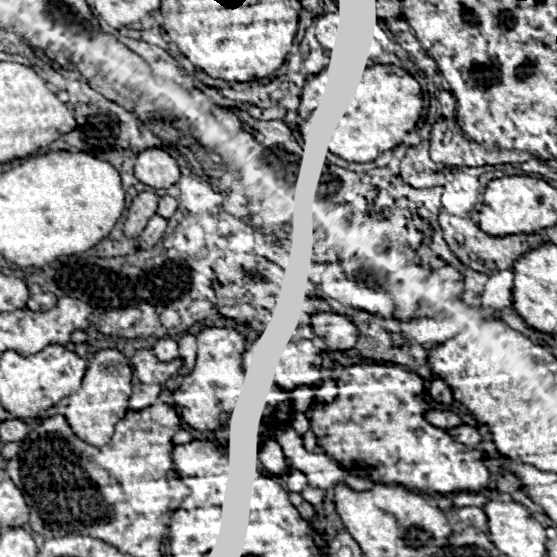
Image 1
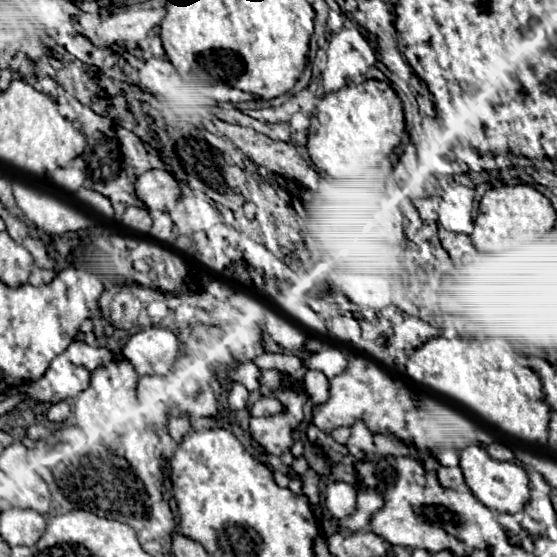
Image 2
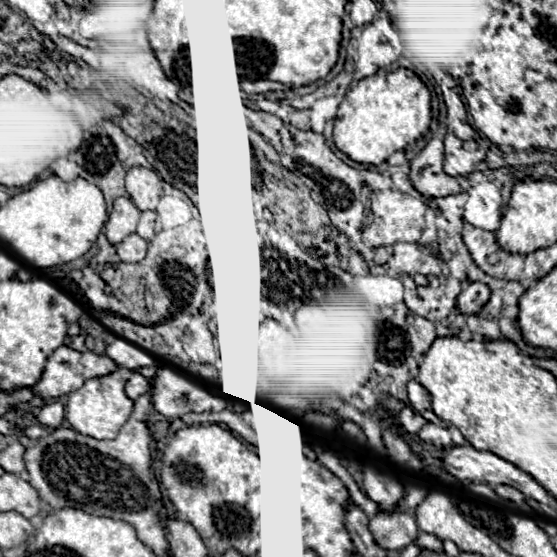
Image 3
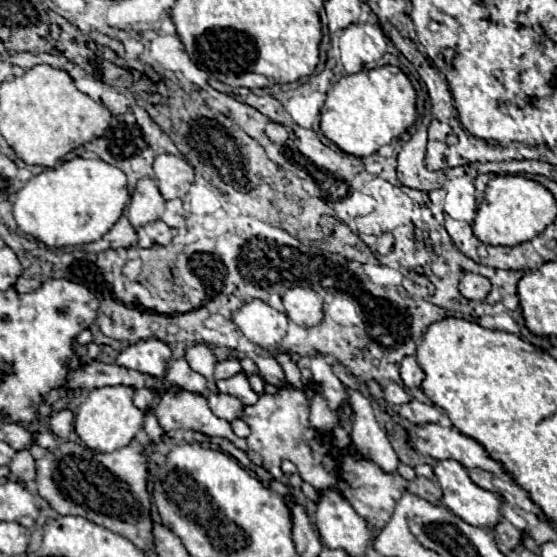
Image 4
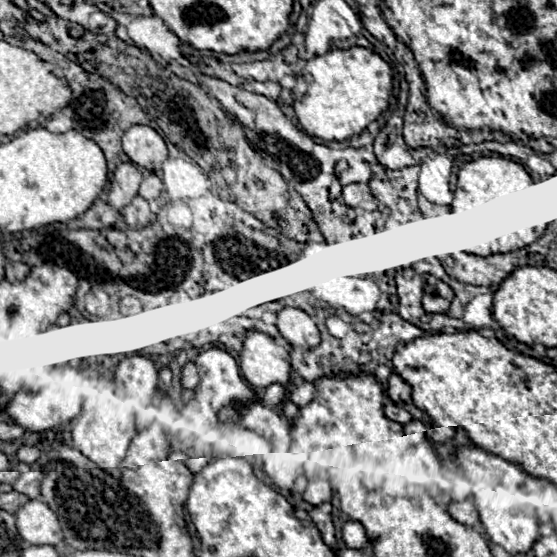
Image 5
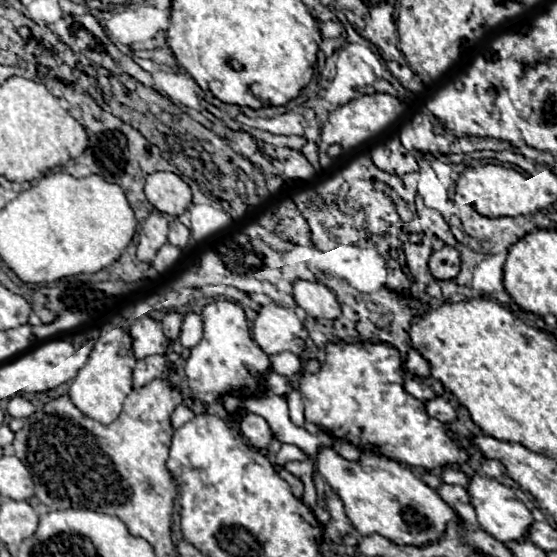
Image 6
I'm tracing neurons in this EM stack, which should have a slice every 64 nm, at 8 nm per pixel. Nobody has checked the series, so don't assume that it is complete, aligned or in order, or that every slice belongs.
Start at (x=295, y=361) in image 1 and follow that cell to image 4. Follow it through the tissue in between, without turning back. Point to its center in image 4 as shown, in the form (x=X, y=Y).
(x=263, y=326)

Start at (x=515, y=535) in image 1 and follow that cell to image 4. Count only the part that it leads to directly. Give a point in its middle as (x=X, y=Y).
(x=479, y=508)

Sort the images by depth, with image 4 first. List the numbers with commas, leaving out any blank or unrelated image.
4, 3, 2, 5, 6, 1

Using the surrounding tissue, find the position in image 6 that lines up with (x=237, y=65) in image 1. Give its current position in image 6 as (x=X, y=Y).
(x=247, y=91)

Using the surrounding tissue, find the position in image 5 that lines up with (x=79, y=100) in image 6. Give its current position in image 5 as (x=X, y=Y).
(x=59, y=62)

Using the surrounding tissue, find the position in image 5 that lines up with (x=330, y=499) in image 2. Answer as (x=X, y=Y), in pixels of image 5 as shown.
(x=344, y=531)

